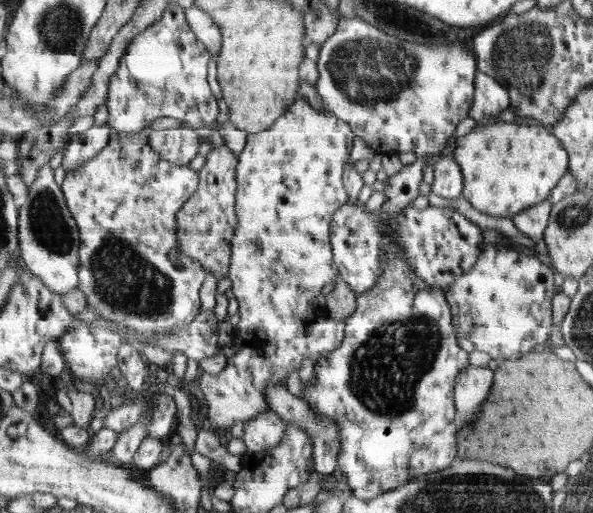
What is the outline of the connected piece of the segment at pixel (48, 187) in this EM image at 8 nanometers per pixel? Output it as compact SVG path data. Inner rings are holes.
M49 163L40 169L20 212L20 253L24 266L58 294L79 287L81 233L69 210L63 185L56 182Z

